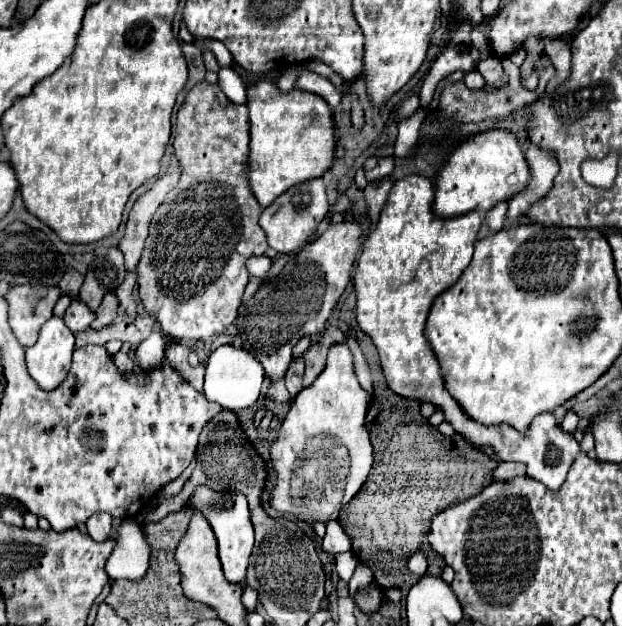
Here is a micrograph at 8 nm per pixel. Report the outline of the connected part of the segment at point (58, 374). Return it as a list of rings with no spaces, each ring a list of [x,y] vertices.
[[[61,317],[43,323],[37,343],[25,349],[27,371],[41,389],[53,391],[63,383],[71,365],[73,343],[73,333]]]

